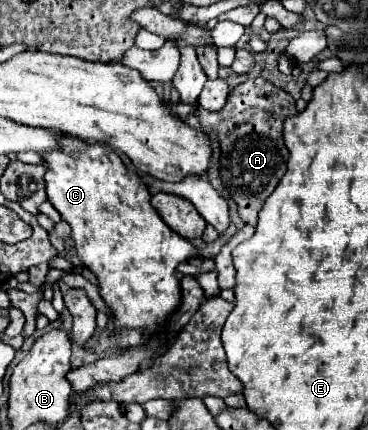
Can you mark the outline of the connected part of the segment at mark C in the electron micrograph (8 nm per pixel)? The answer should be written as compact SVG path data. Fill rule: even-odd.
M59 137L57 149L43 153L43 161L47 167L45 173L45 189L47 201L61 213L63 221L71 227L71 239L75 243L77 257L85 263L89 271L93 271L99 279L99 289L113 311L113 321L119 327L145 327L145 335L157 335L157 329L171 317L171 313L179 307L181 289L177 265L189 261L195 255L195 247L171 231L159 213L149 203L149 189L147 183L139 177L137 171L129 169L117 151L109 149L109 145L101 143L85 143L77 137Z

